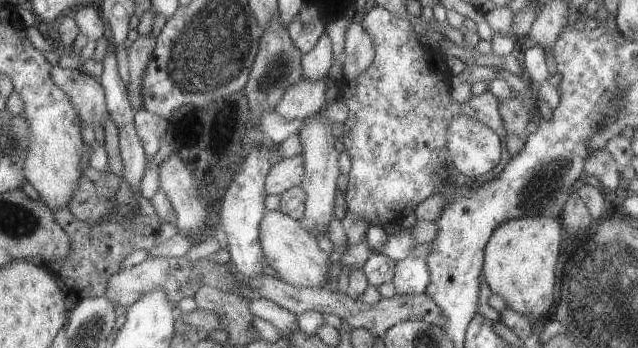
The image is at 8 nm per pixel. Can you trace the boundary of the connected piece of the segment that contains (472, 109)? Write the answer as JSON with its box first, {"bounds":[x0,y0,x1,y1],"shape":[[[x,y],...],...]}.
{"bounds":[460,90,506,141],"shape":[[[488,90],[473,97],[470,101],[460,104],[460,111],[462,111],[460,115],[474,117],[480,123],[488,126],[504,141],[506,129],[504,129],[504,122],[499,112],[499,99]]]}

